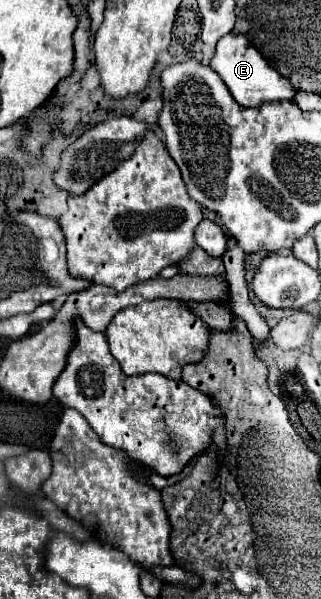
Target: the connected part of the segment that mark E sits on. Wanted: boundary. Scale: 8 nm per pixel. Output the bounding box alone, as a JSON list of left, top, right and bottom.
[211,33,295,107]

